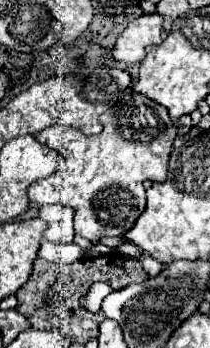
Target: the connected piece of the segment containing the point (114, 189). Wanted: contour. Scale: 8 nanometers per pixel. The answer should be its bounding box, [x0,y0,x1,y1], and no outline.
[29,106,185,240]

